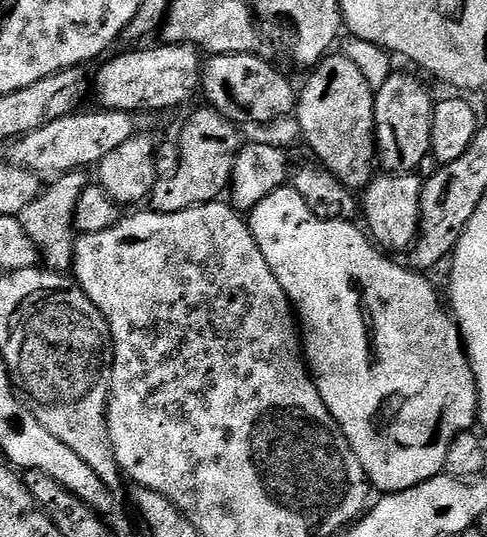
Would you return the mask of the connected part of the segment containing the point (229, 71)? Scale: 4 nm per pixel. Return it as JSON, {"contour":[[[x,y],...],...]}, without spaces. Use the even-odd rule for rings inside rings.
{"contour":[[[214,55],[203,67],[203,95],[209,98],[208,106],[238,125],[273,123],[284,115],[292,116],[297,105],[299,95],[296,90],[293,92],[288,77],[259,56]]]}

